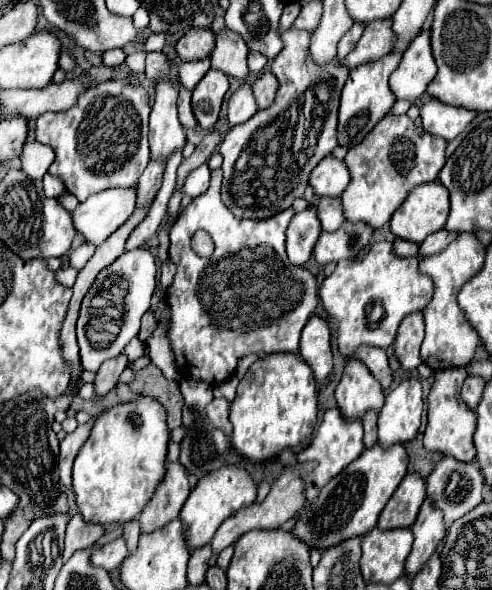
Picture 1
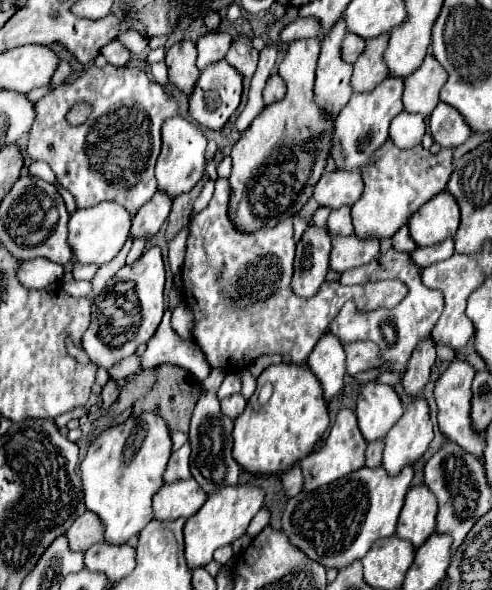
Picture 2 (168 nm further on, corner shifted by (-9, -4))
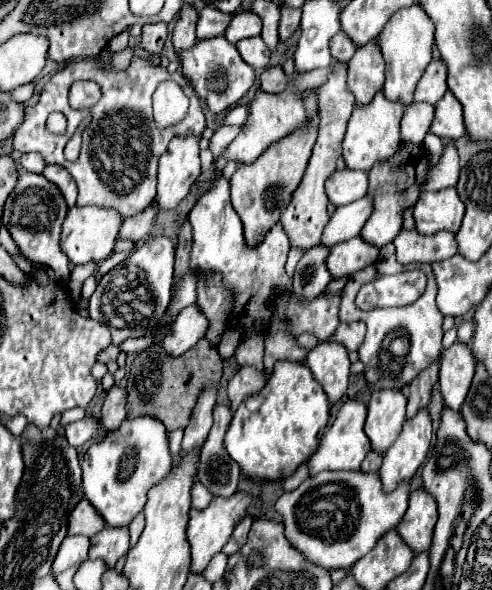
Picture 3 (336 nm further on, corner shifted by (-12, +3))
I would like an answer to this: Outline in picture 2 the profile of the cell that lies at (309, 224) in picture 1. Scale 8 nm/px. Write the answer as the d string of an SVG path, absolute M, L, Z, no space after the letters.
M307 228L301 242L297 244L295 272L291 288L297 296L309 298L319 292L329 270L331 238L325 228Z

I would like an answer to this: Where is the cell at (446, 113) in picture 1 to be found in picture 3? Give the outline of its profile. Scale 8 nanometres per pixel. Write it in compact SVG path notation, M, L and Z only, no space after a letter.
M446 91L446 95L436 103L436 115L430 133L438 135L440 139L452 139L452 141L466 135L462 105L450 91Z

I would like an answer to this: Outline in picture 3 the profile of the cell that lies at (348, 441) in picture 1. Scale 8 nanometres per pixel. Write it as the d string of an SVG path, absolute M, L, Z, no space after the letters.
M356 399L344 401L344 405L336 415L336 421L326 429L318 449L308 459L310 475L318 475L320 471L328 471L328 469L352 469L352 471L360 469L360 463L370 451L370 439L364 433L364 419L366 419L366 405L362 401Z

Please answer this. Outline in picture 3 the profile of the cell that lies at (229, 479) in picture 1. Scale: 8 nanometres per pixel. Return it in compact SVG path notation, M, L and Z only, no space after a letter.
M238 491L232 497L214 497L210 501L210 505L202 511L190 509L190 523L188 523L188 541L192 547L192 573L202 573L206 569L206 565L210 563L210 559L220 553L220 549L224 547L224 543L230 539L234 527L248 515L248 507L252 505L254 497Z

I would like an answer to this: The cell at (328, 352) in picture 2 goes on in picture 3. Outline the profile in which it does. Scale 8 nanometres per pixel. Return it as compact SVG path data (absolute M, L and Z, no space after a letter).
M322 341L306 357L306 365L312 371L314 379L322 385L330 403L340 401L346 393L350 377L348 351L342 343Z

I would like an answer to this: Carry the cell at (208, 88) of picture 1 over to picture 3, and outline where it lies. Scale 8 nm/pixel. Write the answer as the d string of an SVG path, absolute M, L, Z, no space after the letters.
M226 37L196 41L194 49L180 53L180 63L182 73L192 83L196 95L206 103L206 107L214 115L230 109L240 97L248 93L248 89L256 81L256 71L248 63L244 63L238 49L230 41L226 41Z

